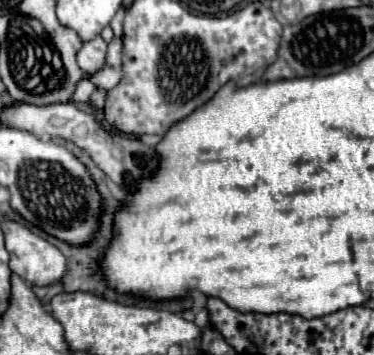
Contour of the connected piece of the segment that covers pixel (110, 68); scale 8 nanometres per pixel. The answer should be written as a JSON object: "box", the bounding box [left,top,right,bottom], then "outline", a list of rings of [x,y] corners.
{"box":[91,39,123,91],"outline":[[[113,39],[109,43],[109,51],[107,51],[107,63],[101,71],[97,71],[97,75],[91,77],[91,81],[105,89],[111,91],[113,87],[117,87],[123,79],[123,63],[121,63],[121,55],[123,55],[123,41],[121,39]]]}

